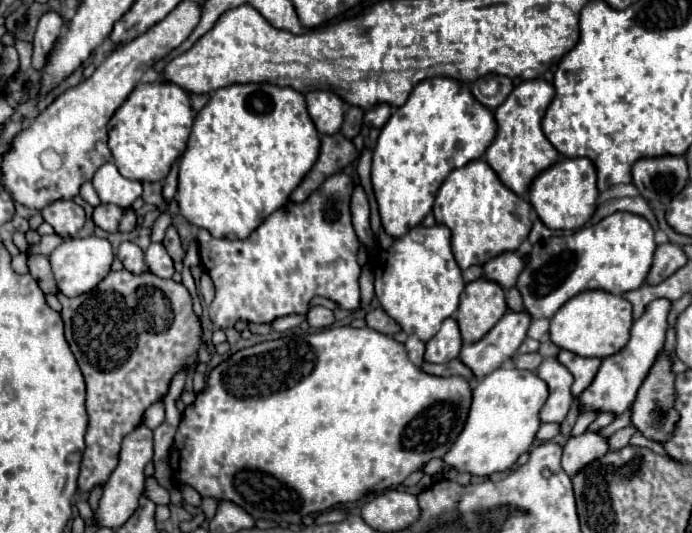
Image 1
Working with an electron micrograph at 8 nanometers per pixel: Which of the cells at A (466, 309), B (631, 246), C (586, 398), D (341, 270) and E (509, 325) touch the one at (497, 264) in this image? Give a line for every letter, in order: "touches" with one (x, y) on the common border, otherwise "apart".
A: touches (494, 281)
B: touches (520, 270)
C: apart
D: apart
E: apart

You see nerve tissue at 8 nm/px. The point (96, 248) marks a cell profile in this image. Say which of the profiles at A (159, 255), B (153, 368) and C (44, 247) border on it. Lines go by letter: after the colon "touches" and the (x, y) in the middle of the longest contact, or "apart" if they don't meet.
A: apart
B: touches (87, 291)
C: touches (57, 246)

